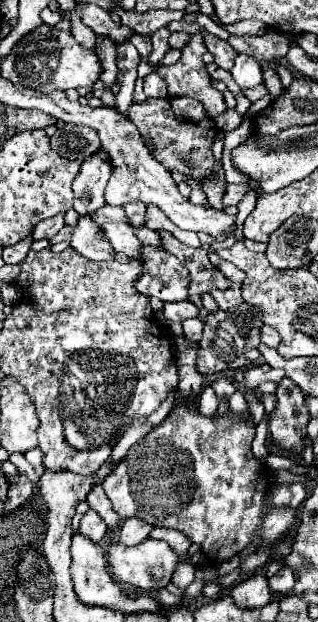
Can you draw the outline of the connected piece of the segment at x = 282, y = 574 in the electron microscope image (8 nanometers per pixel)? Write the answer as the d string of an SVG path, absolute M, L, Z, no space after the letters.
M284 565L274 577L268 579L268 583L270 583L270 589L272 589L274 593L288 595L288 593L292 593L292 587L294 587L294 573L292 573L290 567Z

